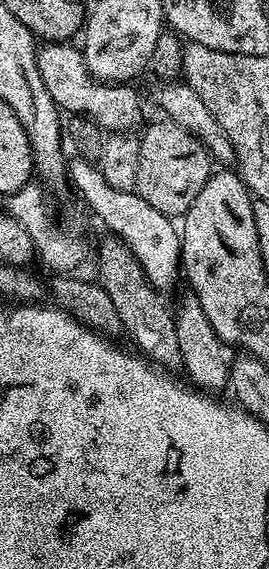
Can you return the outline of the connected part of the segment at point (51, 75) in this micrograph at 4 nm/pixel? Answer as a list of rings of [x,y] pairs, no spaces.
[[[44,42],[38,48],[37,69],[47,80],[47,88],[60,112],[87,116],[99,128],[111,133],[127,133],[140,126],[143,103],[134,86],[125,83],[103,83],[94,79],[85,65],[82,50],[74,42]]]

